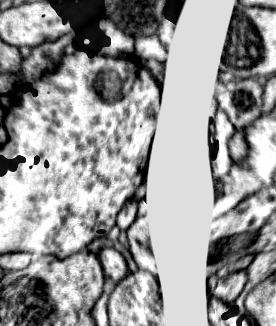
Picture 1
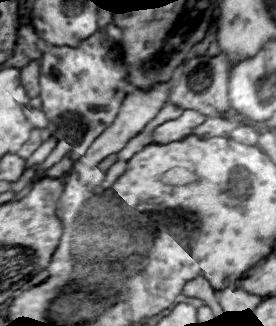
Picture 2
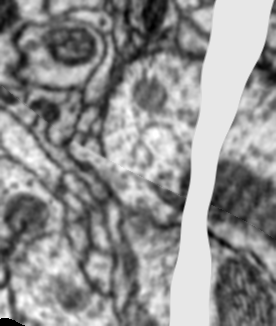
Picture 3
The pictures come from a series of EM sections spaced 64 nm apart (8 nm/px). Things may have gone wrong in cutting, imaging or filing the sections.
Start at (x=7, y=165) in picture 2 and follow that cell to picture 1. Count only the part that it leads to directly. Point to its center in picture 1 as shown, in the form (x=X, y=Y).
(x=114, y=264)

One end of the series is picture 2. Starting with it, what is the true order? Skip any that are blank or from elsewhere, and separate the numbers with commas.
2, 3, 1

